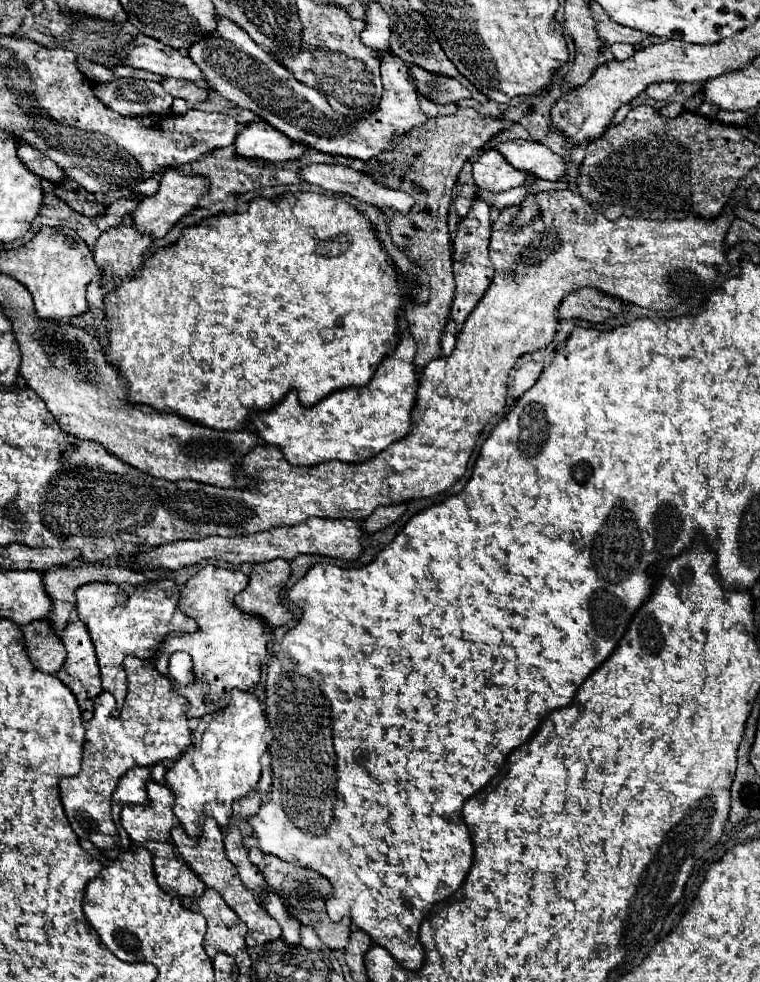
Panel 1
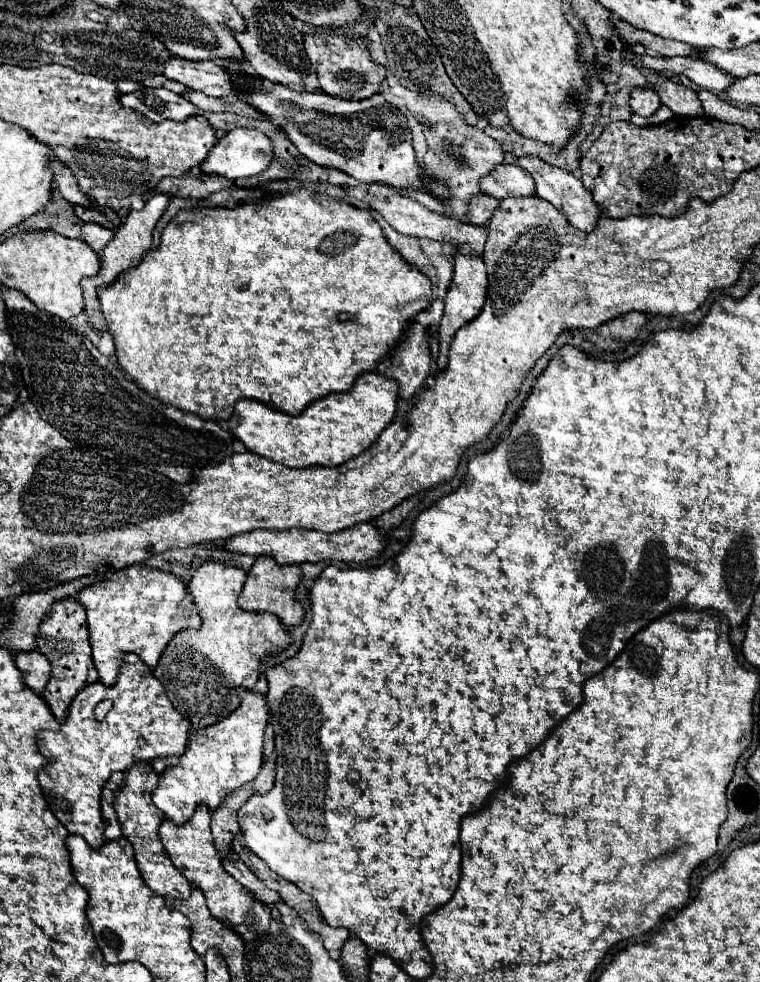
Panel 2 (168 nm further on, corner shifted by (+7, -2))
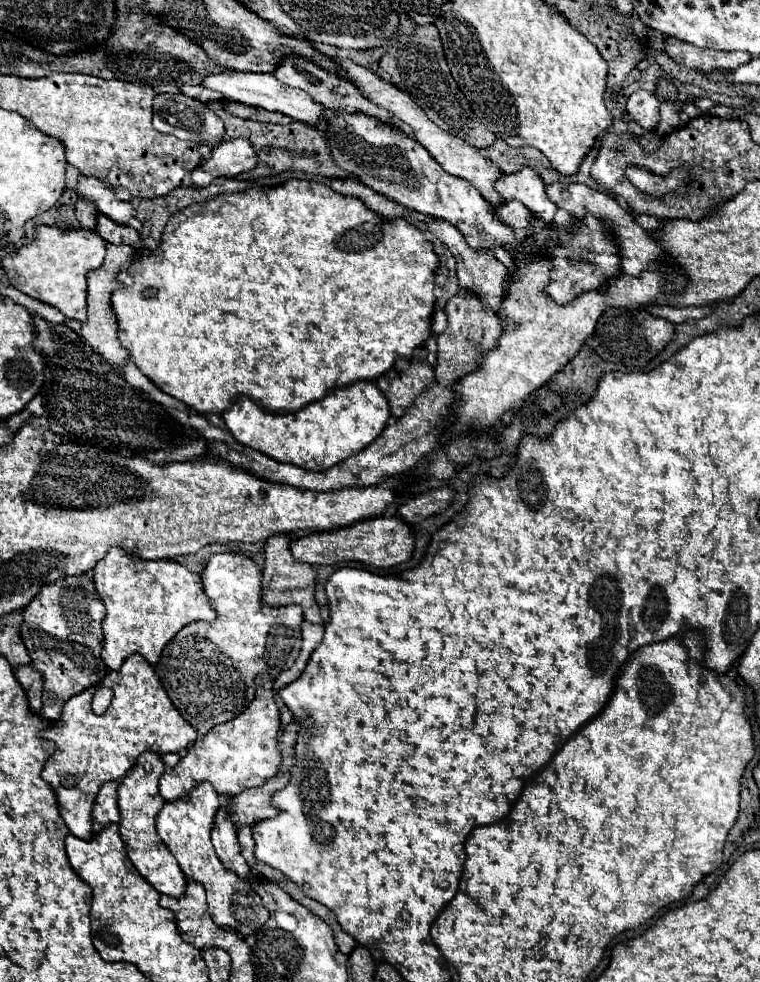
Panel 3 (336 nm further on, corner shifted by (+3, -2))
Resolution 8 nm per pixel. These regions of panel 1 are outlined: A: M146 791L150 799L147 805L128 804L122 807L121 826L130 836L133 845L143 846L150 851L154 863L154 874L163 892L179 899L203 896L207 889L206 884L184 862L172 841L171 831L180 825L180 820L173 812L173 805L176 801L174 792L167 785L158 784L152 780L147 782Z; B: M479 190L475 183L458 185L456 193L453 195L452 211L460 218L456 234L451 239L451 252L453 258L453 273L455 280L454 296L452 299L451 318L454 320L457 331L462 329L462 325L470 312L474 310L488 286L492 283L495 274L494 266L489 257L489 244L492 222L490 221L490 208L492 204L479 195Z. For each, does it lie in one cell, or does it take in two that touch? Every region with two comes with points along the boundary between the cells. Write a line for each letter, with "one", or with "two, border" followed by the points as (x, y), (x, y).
A: one
B: two, border (478, 195), (476, 194), (471, 199), (467, 214), (460, 218)

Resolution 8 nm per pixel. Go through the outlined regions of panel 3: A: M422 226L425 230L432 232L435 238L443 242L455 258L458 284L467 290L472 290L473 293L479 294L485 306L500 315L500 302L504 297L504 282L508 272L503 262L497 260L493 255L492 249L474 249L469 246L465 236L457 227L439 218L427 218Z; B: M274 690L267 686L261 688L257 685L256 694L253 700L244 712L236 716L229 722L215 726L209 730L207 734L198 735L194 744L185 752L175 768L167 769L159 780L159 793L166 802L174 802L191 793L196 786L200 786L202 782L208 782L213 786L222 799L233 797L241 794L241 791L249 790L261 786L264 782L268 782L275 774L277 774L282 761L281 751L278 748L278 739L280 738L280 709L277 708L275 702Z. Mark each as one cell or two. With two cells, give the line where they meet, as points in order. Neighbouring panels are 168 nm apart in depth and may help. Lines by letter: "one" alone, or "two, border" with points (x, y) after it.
A: one
B: one

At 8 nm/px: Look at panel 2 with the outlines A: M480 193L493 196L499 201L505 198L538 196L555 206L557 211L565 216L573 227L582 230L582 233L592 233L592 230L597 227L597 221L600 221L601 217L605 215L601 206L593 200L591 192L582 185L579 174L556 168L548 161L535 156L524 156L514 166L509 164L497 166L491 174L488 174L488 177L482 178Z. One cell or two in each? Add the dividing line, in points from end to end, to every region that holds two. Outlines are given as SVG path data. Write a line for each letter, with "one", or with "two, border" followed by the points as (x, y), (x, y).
A: two, border (517, 165), (520, 165), (532, 178), (537, 195)

